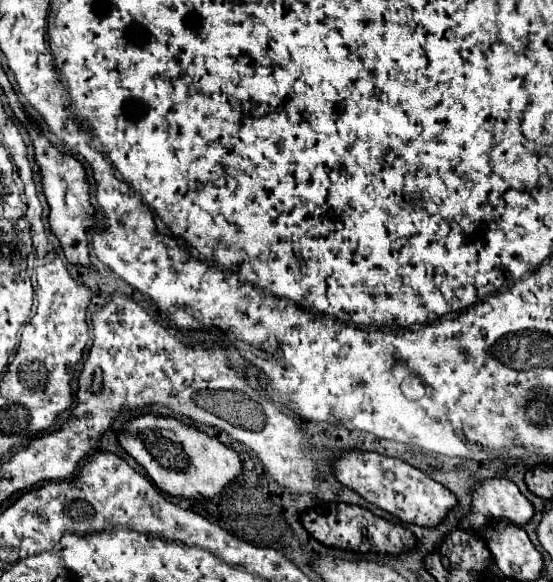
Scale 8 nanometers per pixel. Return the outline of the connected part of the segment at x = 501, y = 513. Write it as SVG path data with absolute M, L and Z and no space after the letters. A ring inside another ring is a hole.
M506 478L484 480L472 488L472 510L484 514L490 522L510 520L516 526L524 526L534 516L534 506L518 490L518 486Z

